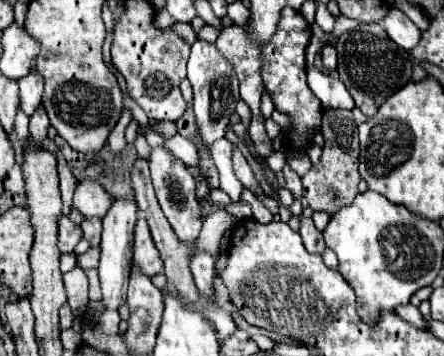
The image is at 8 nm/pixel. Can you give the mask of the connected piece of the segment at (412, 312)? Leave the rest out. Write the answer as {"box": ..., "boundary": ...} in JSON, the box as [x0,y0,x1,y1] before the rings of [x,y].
{"box":[394,305,426,329],"boundary":[[[400,305],[400,307],[398,307],[398,309],[394,309],[394,311],[396,311],[396,315],[400,315],[404,321],[412,323],[414,327],[426,329],[426,323],[424,323],[424,319],[422,319],[422,315],[420,315],[418,307],[414,307],[414,305]]]}

